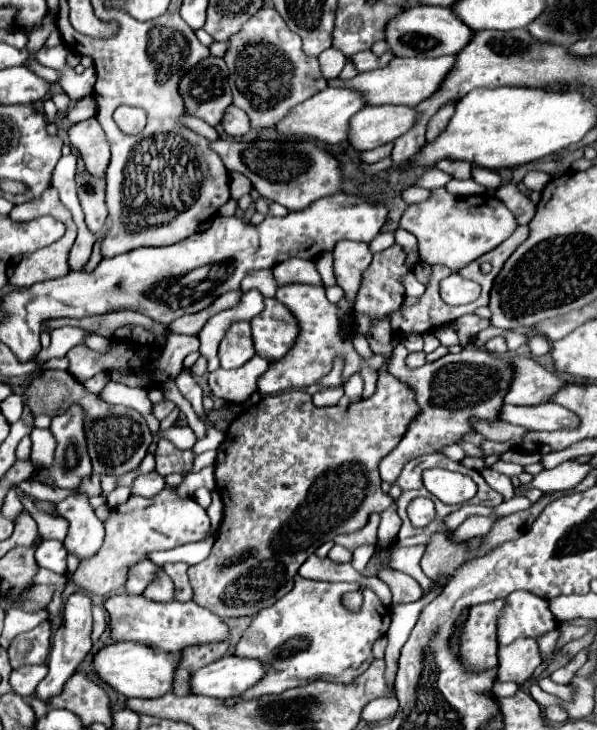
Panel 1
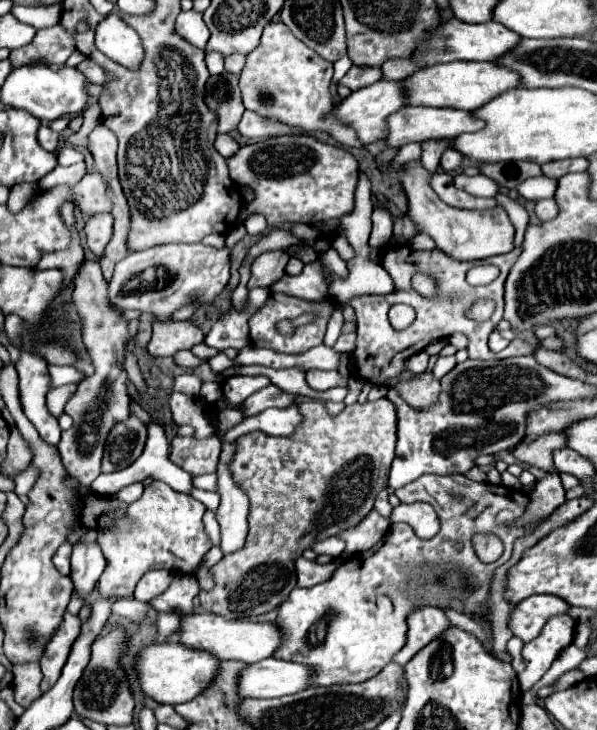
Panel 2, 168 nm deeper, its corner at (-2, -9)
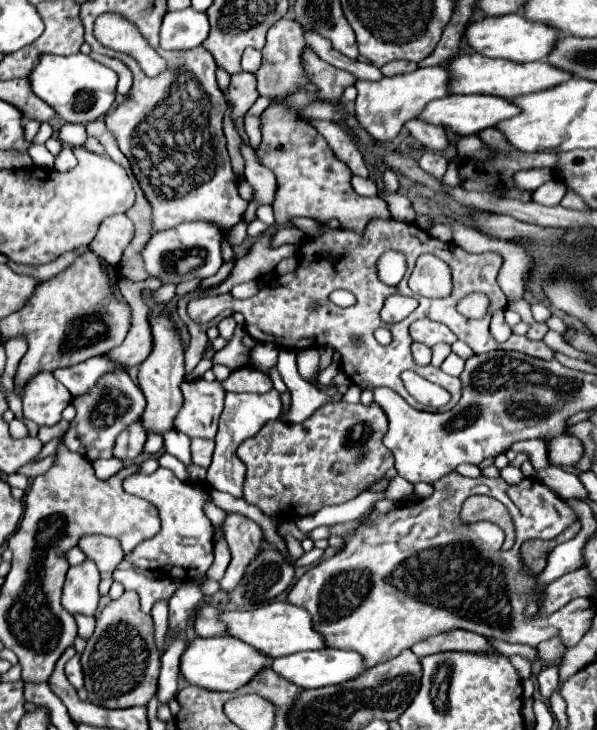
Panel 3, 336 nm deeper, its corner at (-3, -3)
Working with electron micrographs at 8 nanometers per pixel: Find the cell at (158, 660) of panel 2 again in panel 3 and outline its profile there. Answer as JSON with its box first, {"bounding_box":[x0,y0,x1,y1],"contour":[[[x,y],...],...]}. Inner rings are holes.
{"bounding_box":[181,636,273,692],"contour":[[[233,636],[197,638],[185,648],[181,656],[181,674],[189,684],[219,692],[235,692],[247,682],[251,682],[253,676],[259,674],[259,670],[269,668],[271,662],[273,658],[263,656],[261,652],[257,652],[257,648],[249,648],[249,644],[243,644]]]}

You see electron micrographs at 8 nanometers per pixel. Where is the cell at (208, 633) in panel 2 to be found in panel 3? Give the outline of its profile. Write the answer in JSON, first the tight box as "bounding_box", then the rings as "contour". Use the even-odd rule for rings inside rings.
{"bounding_box":[221,602,327,658],"contour":[[[271,602],[267,606],[261,606],[261,608],[255,608],[249,612],[239,612],[239,610],[223,612],[221,620],[227,624],[231,636],[251,644],[259,652],[273,656],[273,658],[303,652],[303,650],[327,648],[327,642],[323,640],[323,636],[319,632],[315,632],[315,628],[311,624],[311,614],[305,608],[289,604],[289,602]]]}

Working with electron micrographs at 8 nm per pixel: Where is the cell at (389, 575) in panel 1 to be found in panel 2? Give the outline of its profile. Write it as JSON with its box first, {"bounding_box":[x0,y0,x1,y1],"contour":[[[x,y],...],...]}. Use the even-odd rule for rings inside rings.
{"bounding_box":[392,606,450,666],"contour":[[[422,606],[422,610],[414,610],[408,618],[408,638],[406,646],[392,658],[392,662],[404,666],[420,648],[424,648],[430,640],[442,634],[450,626],[448,618],[442,610],[434,606]]]}

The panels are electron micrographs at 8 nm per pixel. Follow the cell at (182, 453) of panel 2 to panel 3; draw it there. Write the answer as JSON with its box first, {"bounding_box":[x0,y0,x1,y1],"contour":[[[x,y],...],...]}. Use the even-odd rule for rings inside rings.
{"bounding_box":[191,438,213,468],"contour":[[[195,438],[191,440],[191,462],[195,466],[207,468],[211,464],[211,456],[213,456],[213,440],[203,440],[203,438]]]}

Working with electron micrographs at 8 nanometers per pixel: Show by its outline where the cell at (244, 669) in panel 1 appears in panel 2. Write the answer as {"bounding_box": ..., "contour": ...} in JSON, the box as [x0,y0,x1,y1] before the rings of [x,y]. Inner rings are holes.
{"bounding_box":[238,658,310,698],"contour":[[[266,658],[266,662],[248,664],[238,678],[240,698],[280,698],[296,694],[308,686],[310,668],[294,662]]]}

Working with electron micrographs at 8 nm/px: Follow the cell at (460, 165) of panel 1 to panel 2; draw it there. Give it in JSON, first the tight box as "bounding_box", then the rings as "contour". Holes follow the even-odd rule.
{"bounding_box":[440,148,462,174],"contour":[[[448,148],[444,154],[442,154],[442,160],[440,160],[440,168],[448,174],[456,174],[462,170],[462,154],[458,154],[456,150]]]}

